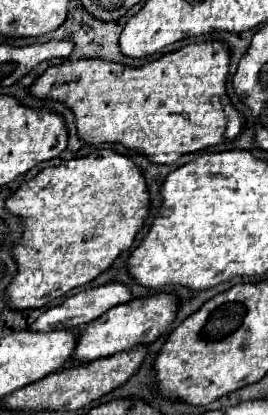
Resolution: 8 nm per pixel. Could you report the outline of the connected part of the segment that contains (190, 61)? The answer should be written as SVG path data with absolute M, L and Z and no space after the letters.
M206 40L188 44L176 52L144 64L142 68L128 68L106 60L66 60L50 66L28 88L34 98L64 102L72 108L76 120L78 140L84 144L114 144L120 142L130 150L146 156L152 164L176 164L180 156L208 150L224 140L224 104L228 104L226 76L230 52L220 40Z

